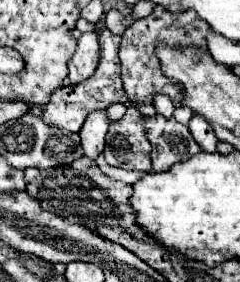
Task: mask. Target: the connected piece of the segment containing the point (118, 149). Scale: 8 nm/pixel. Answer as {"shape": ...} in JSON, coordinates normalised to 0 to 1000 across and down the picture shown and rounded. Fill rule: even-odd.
{"shape":[[[538,372],[513,422],[463,436],[446,521],[429,535],[454,585],[529,606],[629,606],[629,507],[596,429],[588,394]]]}

